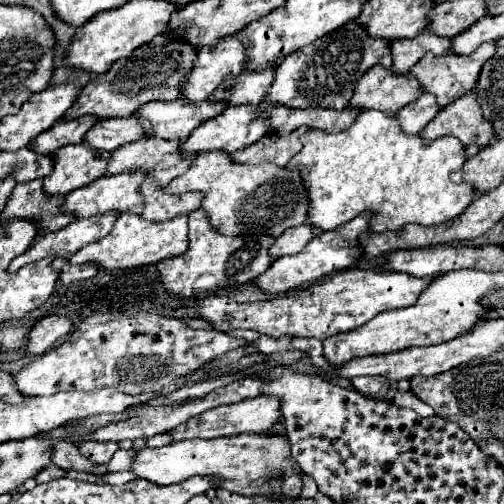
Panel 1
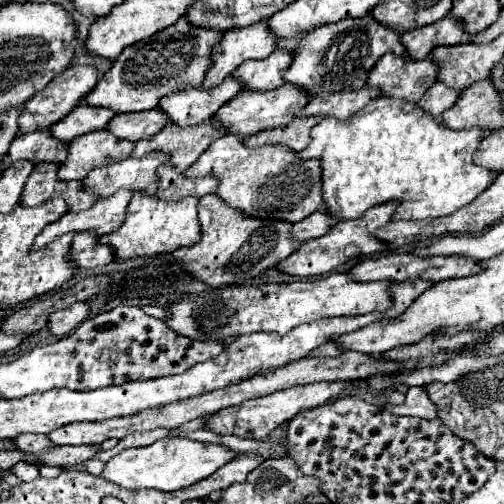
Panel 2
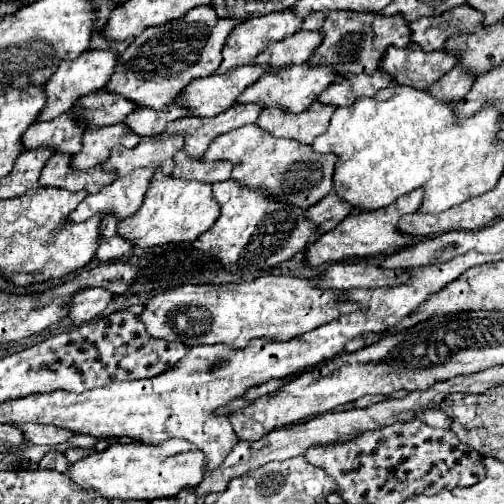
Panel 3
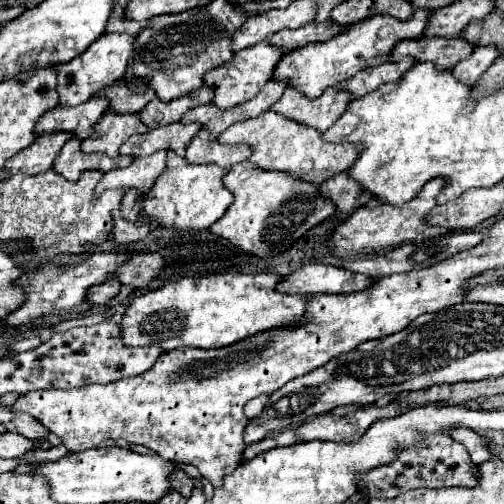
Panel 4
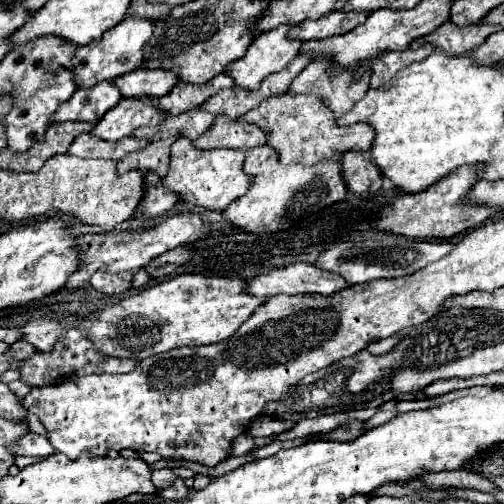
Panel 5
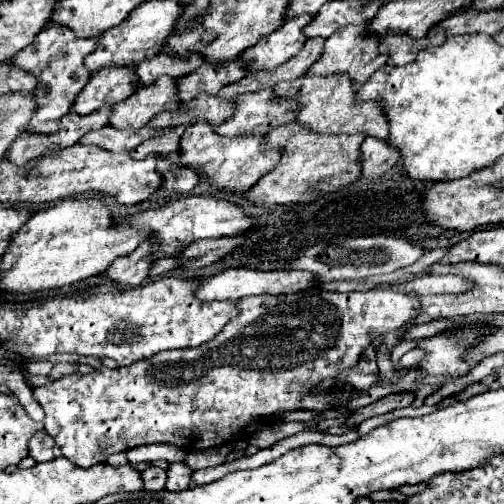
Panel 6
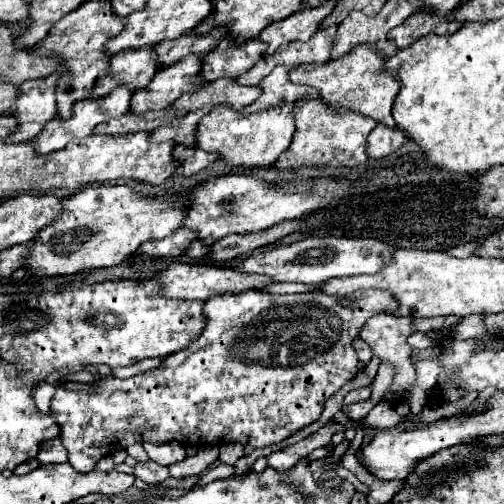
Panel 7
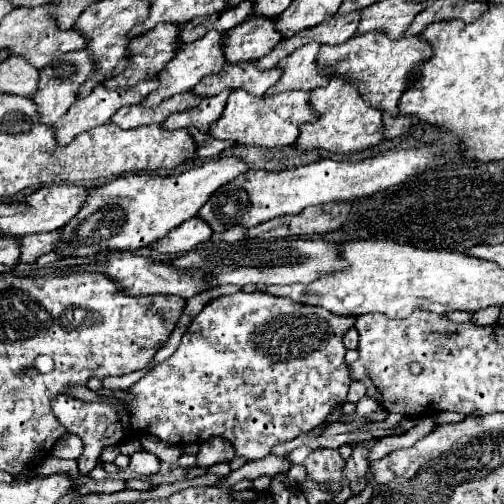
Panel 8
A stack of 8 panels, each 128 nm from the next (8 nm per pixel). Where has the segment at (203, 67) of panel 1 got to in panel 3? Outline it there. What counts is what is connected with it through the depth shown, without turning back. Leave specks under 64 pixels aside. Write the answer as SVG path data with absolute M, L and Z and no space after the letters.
M294 10L272 12L240 22L228 36L222 50L222 64L218 72L226 72L236 64L250 64L262 52L268 40L282 40L302 28L302 18Z

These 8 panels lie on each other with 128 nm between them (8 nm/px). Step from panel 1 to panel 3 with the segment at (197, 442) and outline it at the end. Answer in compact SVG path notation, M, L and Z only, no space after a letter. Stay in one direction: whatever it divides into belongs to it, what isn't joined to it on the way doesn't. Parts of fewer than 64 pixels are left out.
M166 440L158 446L114 444L102 452L68 464L66 476L84 492L96 492L108 500L156 500L176 496L184 486L198 486L204 478L204 454L186 440Z

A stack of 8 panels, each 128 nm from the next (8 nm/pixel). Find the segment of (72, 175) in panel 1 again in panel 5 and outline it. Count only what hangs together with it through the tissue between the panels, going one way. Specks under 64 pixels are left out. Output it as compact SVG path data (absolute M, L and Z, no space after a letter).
M152 96L124 98L100 118L92 134L114 142L130 136L140 126L158 126L166 116L168 114L152 102Z

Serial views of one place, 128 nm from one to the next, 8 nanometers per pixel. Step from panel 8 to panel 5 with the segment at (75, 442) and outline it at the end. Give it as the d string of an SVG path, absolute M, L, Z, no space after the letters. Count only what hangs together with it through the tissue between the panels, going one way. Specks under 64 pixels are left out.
M28 432L28 436L22 436L16 444L12 444L12 452L16 452L18 456L48 458L48 456L54 454L56 450L52 448L52 444L48 444L46 436L42 436L42 434L34 434L34 432Z

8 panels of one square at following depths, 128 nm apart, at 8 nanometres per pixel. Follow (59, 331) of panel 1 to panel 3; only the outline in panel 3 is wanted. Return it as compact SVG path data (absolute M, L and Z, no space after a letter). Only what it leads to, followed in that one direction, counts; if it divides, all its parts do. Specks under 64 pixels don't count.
M86 288L80 290L72 298L72 308L70 308L70 320L74 326L80 326L84 322L94 320L112 300L112 292L106 288Z

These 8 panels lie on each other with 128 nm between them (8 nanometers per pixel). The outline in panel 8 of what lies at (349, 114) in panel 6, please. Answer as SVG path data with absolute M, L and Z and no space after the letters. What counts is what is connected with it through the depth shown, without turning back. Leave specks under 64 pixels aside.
M372 30L366 34L352 36L344 44L322 46L320 64L324 64L324 68L328 68L328 74L332 72L334 76L338 76L338 74L352 76L356 80L360 94L366 98L368 104L398 116L398 100L400 100L402 92L406 92L406 88L414 82L418 70L432 54L434 52L432 52L428 40L420 38L420 34L392 40L386 32Z

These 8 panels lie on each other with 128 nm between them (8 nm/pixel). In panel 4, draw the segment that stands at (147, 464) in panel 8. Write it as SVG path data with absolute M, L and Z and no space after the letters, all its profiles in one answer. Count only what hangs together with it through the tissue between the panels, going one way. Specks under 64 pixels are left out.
M182 470L174 472L174 476L170 476L170 482L172 482L174 490L180 490L182 494L190 496L190 492L192 492L192 480Z

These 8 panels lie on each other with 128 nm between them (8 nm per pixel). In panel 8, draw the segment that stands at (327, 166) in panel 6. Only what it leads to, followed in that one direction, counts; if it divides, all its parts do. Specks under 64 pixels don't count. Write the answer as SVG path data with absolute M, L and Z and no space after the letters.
M334 76L328 86L312 90L310 104L320 114L320 118L300 126L300 136L294 144L302 150L324 148L336 154L354 154L376 146L384 136L382 110L366 104L362 94L356 90L356 84L346 76Z

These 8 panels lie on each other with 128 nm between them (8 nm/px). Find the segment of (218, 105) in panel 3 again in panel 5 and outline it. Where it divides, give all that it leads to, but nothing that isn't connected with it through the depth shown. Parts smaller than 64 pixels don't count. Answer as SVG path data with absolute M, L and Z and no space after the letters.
M290 24L262 32L250 44L246 56L228 64L226 74L234 78L238 88L256 90L264 76L272 72L280 72L300 54L302 42L292 40L288 36L288 30Z

